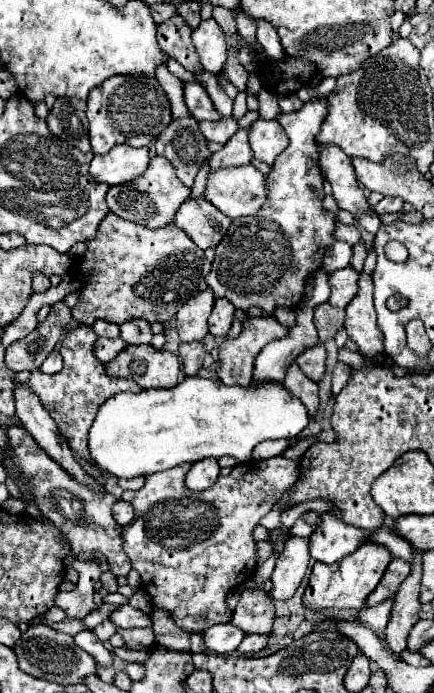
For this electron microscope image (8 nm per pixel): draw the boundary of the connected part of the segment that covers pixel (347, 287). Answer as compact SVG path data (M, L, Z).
M346 266L342 270L336 270L330 274L330 304L338 308L346 308L346 304L356 296L358 292L358 272L352 266Z

